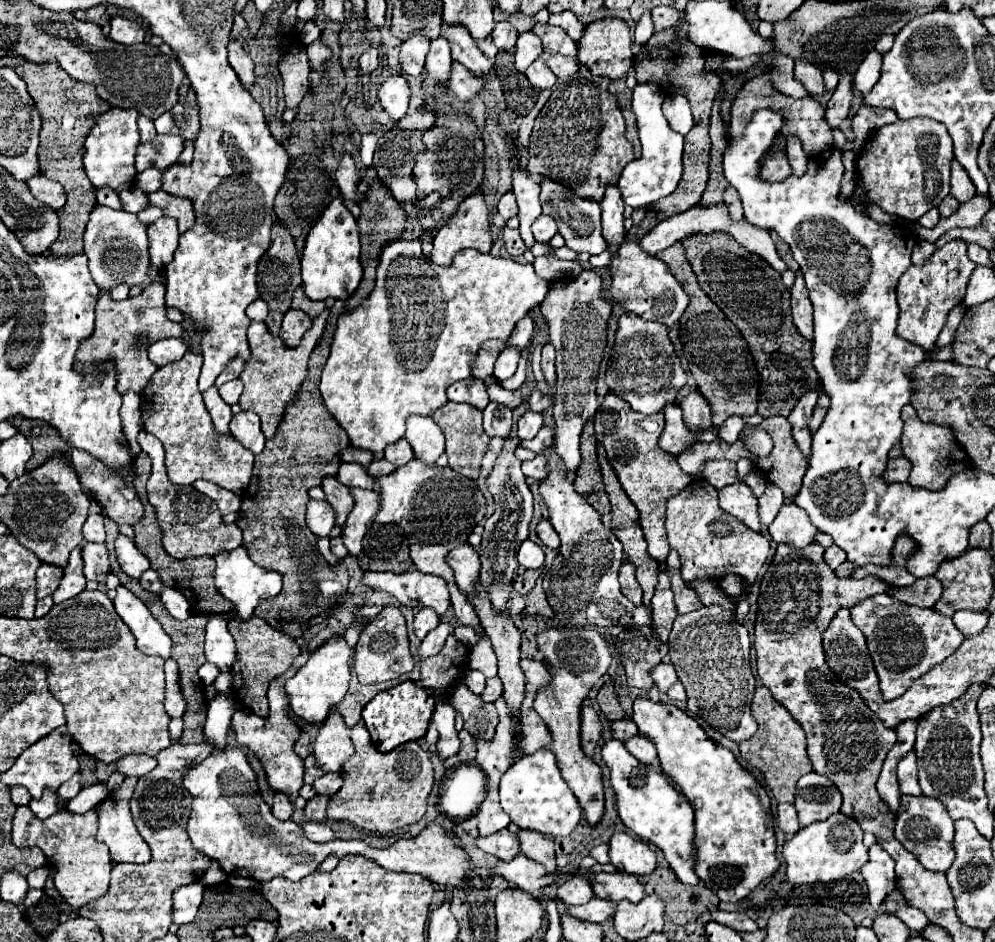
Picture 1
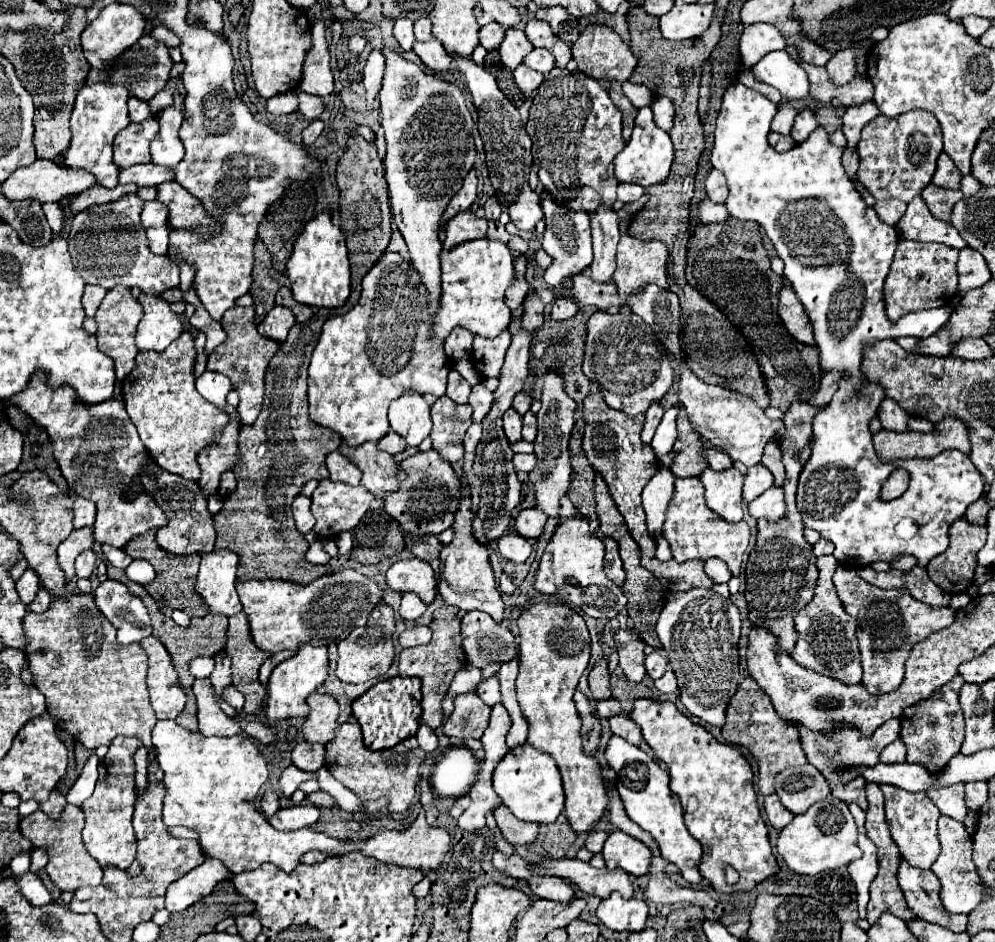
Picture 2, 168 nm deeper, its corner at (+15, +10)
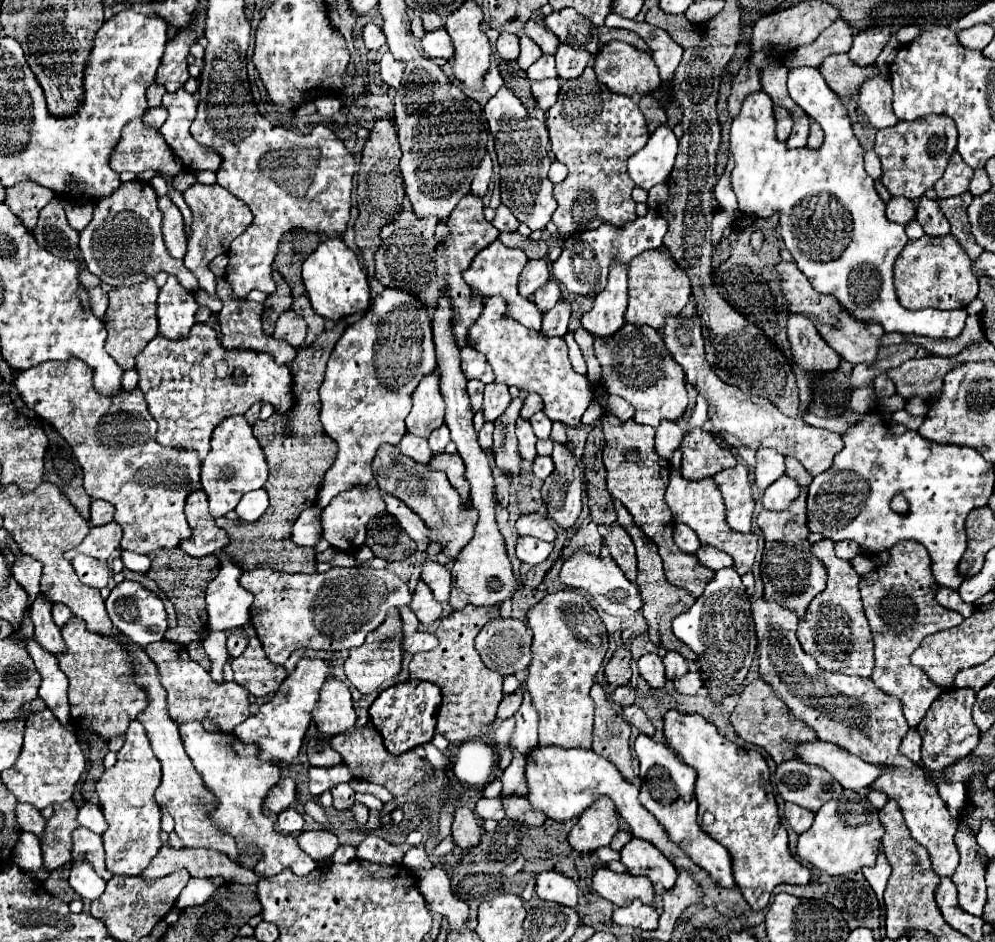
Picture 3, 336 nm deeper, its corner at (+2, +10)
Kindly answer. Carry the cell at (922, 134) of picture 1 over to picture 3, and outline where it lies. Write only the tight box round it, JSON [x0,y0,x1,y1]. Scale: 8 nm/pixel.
[874,115,956,197]

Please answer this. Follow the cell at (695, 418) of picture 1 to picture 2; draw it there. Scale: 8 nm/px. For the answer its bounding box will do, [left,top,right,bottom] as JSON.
[671,409,707,477]

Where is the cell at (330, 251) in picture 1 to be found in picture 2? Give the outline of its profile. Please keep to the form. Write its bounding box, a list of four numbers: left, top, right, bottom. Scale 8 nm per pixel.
[287,211,351,307]

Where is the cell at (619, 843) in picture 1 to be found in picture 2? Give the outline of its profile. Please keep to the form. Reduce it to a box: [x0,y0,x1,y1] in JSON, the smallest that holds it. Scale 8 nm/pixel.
[601,831,651,877]

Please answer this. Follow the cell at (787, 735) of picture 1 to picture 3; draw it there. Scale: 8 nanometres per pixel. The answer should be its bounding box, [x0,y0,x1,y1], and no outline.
[730,679,816,765]

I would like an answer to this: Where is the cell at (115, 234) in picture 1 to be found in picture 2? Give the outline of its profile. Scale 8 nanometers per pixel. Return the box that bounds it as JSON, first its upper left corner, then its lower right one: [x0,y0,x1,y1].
[69,195,179,293]

